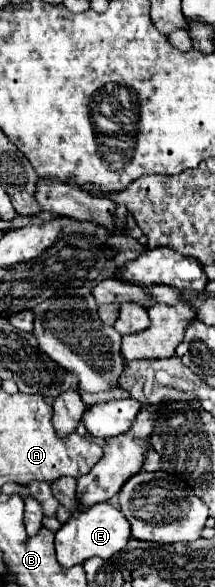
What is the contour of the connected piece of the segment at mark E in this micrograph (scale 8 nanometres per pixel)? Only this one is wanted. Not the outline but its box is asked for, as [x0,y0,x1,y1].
[56,503,130,567]

